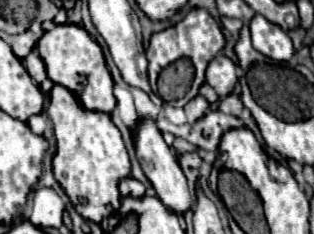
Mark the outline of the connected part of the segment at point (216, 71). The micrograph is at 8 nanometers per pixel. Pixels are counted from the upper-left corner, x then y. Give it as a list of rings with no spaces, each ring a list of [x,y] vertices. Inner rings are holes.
[[[218,53],[210,61],[210,65],[206,69],[206,81],[214,87],[214,91],[220,97],[226,97],[234,89],[234,85],[238,81],[238,77],[236,77],[236,65],[226,55]]]

